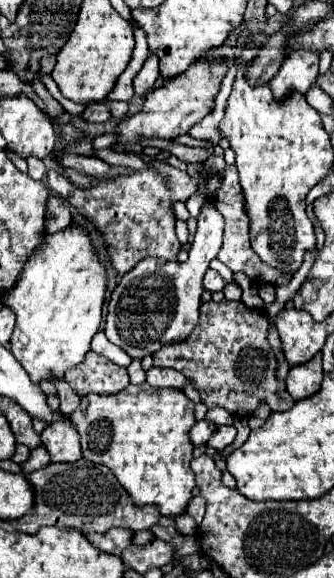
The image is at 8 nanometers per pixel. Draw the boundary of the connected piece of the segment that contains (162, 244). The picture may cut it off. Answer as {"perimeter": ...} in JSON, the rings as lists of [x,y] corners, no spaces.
{"perimeter":[[[155,160],[155,168],[133,170],[113,180],[99,180],[95,186],[83,190],[77,188],[67,200],[69,204],[103,234],[103,242],[109,254],[109,262],[117,276],[127,274],[135,264],[147,256],[161,260],[177,260],[181,242],[175,234],[173,202],[187,200],[199,186],[189,174],[171,168],[169,164]]]}

